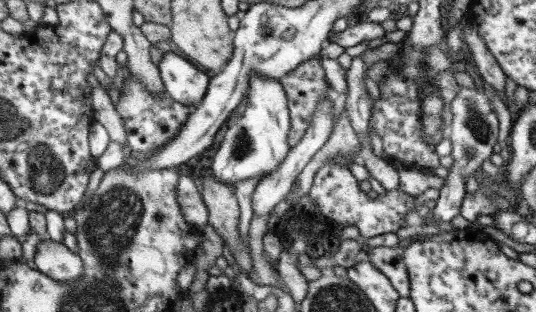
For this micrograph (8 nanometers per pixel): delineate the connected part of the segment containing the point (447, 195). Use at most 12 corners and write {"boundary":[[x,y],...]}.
{"boundary":[[458,87],[450,101],[452,165],[432,214],[459,214],[464,177],[497,142],[488,88]]}

